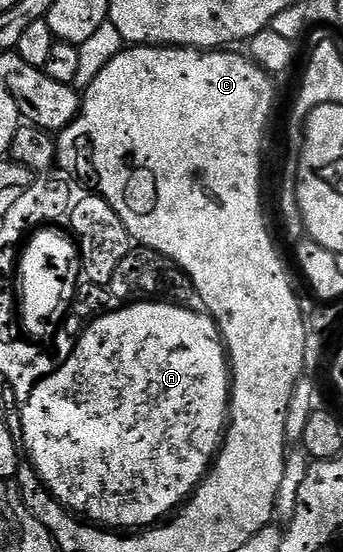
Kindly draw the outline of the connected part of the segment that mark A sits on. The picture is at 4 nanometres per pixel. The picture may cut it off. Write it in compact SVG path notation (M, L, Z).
M131 302L117 308L92 319L84 327L88 328L84 330L83 337L79 336L75 341L70 364L63 371L51 373L40 381L29 394L28 400L21 404L24 428L22 447L31 451L30 463L46 484L47 491L52 492L59 503L72 513L111 530L143 530L170 517L207 475L225 439L225 429L229 423L229 393L233 380L229 375L229 353L219 335L219 328L215 325L215 317L206 311L180 308L178 304L166 302Z

